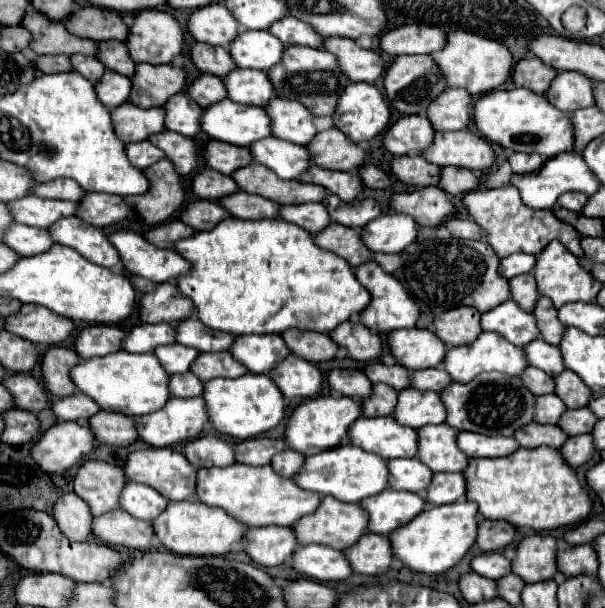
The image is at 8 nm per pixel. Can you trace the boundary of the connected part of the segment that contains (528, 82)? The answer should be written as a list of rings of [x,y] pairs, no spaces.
[[[522,58],[516,66],[514,66],[514,74],[512,74],[512,82],[518,88],[528,88],[536,94],[544,94],[546,88],[550,88],[550,80],[554,80],[558,72],[554,72],[554,68],[542,64],[538,58]]]

